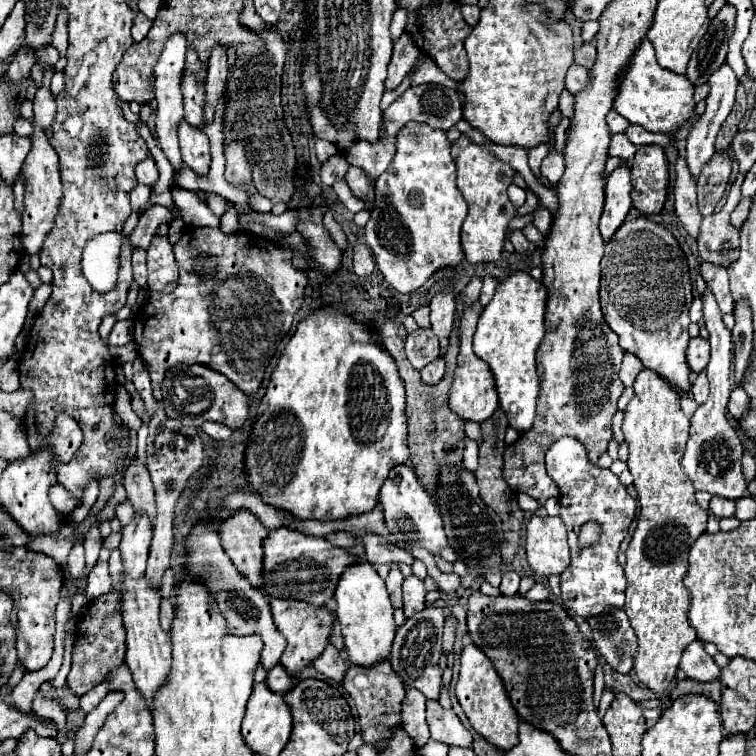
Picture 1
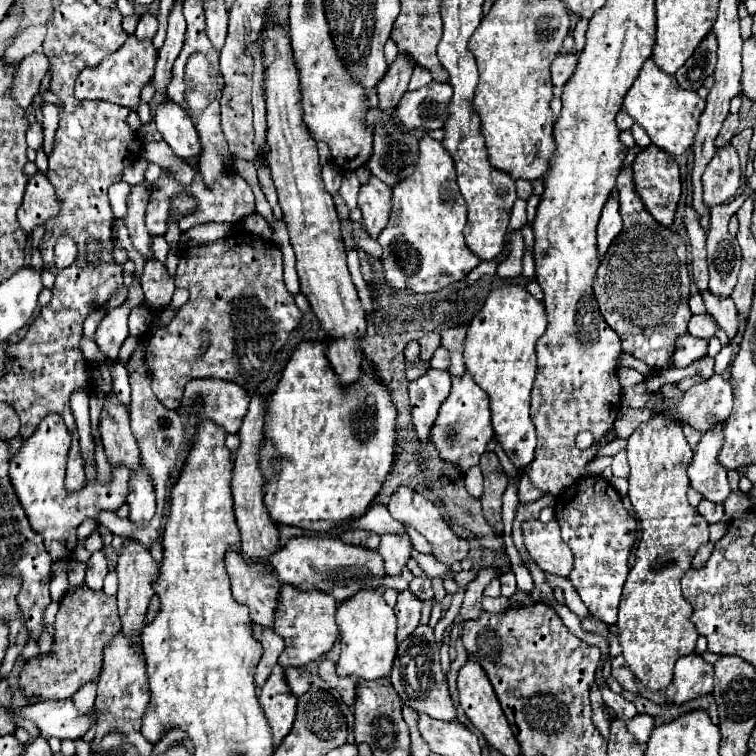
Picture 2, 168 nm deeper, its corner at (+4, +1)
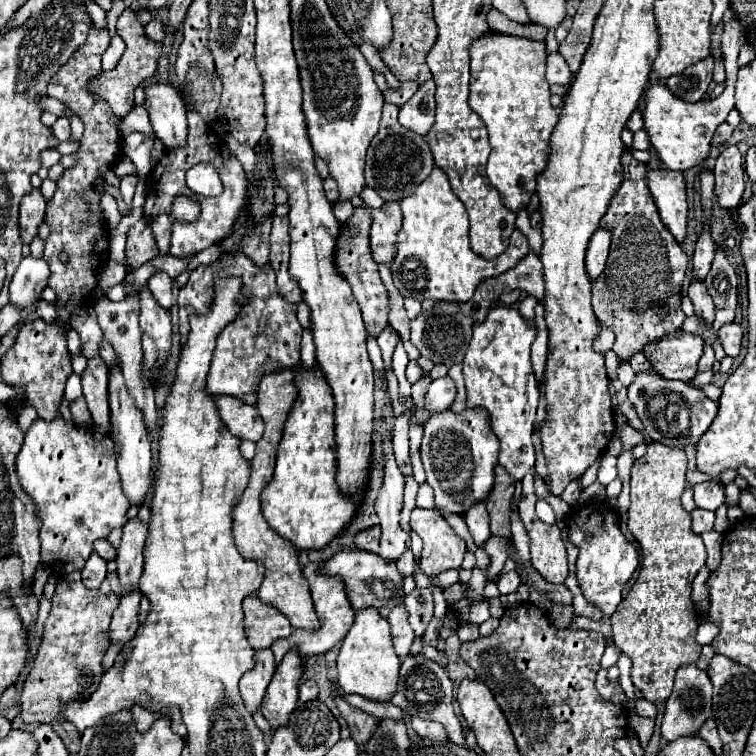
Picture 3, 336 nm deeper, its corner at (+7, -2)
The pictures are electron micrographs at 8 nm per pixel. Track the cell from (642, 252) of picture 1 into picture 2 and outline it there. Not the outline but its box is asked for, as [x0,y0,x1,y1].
[594,168,692,370]

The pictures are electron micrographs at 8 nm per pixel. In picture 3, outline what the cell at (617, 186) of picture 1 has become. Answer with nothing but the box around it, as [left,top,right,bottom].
[585,229,611,281]

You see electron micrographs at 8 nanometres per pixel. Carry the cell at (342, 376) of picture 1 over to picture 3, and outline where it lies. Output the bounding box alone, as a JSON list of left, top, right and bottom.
[261,369,361,549]

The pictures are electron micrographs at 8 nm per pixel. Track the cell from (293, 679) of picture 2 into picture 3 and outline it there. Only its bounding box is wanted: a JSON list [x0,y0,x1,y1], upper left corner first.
[299,681,319,703]

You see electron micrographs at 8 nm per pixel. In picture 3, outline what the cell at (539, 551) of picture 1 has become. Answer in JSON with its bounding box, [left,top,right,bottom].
[519,467,569,583]

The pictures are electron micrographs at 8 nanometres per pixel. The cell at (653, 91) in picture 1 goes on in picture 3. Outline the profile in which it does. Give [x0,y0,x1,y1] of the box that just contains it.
[643,9,745,171]

